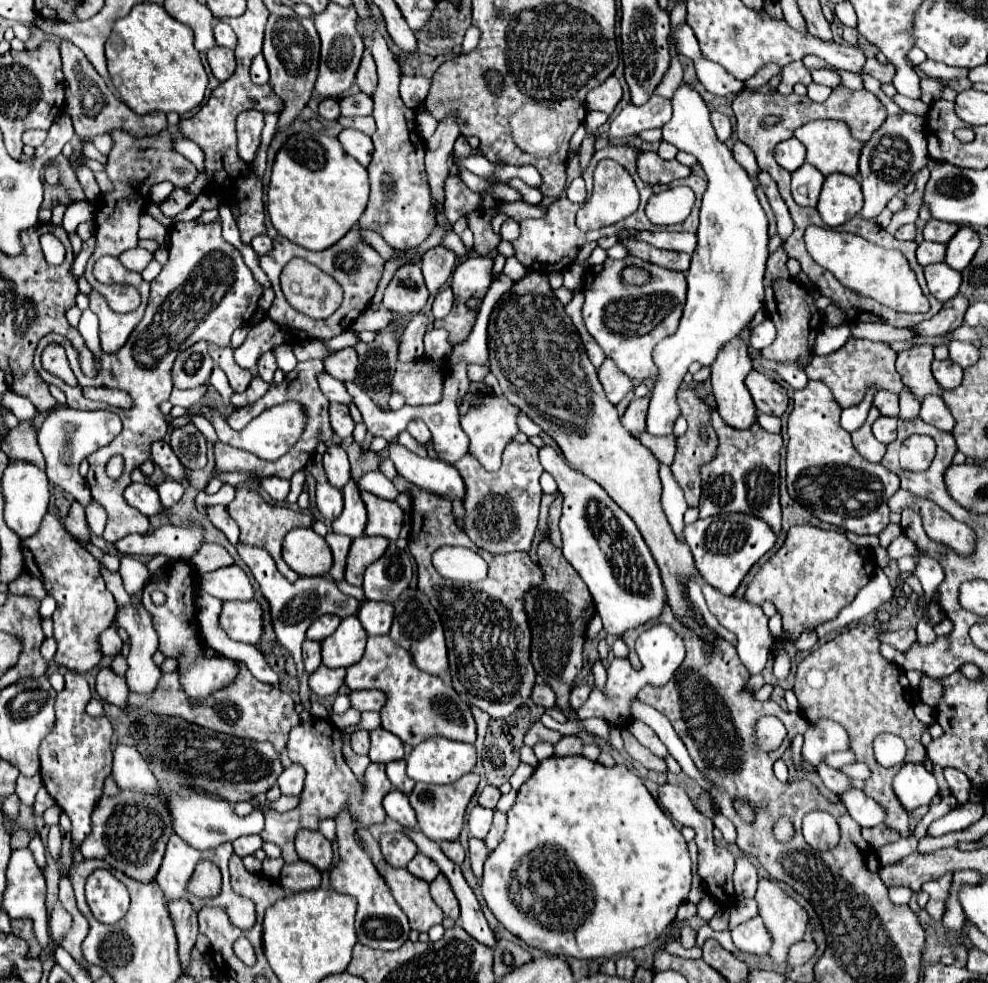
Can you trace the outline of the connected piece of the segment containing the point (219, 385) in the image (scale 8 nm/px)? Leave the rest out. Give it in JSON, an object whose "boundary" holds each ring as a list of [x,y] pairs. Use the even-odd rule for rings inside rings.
{"boundary":[[[214,365],[214,371],[210,375],[210,385],[224,397],[224,401],[230,405],[230,397],[232,397],[232,389],[228,389],[228,381],[226,375],[222,373],[222,369],[218,365]]]}

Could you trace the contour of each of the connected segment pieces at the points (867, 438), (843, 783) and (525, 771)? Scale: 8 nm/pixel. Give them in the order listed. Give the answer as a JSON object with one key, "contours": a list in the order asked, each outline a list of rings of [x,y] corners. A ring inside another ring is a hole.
{"contours":[[[[872,405],[866,423],[864,423],[856,433],[852,433],[852,441],[854,441],[856,449],[858,449],[858,453],[860,453],[862,457],[868,457],[868,461],[876,461],[876,463],[880,463],[880,459],[882,459],[884,453],[886,453],[886,445],[880,443],[880,441],[872,435],[872,423],[874,423],[878,417],[880,417],[880,411]]],[[[822,763],[822,765],[816,767],[816,771],[818,771],[822,783],[824,783],[836,797],[840,797],[842,793],[846,793],[846,791],[852,789],[852,781],[850,781],[850,777],[844,775],[844,773],[840,773],[838,769],[834,769],[834,767]]],[[[520,763],[520,767],[514,771],[514,775],[510,777],[510,783],[512,783],[512,789],[514,791],[518,791],[520,787],[522,787],[522,783],[530,777],[530,765],[526,765],[526,763]]]]}

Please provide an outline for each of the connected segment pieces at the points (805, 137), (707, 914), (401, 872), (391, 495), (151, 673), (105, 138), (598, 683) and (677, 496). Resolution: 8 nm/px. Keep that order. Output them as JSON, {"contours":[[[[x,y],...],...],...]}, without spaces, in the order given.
{"contours":[[[[832,119],[808,121],[806,125],[794,131],[794,137],[802,141],[802,145],[806,147],[806,161],[814,165],[818,171],[822,171],[824,175],[830,175],[830,173],[844,173],[852,177],[858,175],[858,157],[864,143],[852,137],[850,127],[844,121],[832,121]]],[[[710,895],[702,897],[702,901],[696,907],[698,907],[698,917],[704,919],[704,921],[710,921],[716,915],[716,911],[720,909],[718,903],[716,903],[716,899],[712,899]]],[[[360,829],[360,837],[364,839],[364,847],[366,847],[366,851],[370,853],[370,857],[372,857],[372,861],[374,861],[376,869],[382,873],[386,885],[390,887],[390,891],[392,891],[396,903],[398,903],[398,905],[402,907],[402,911],[408,915],[410,927],[412,927],[414,931],[418,931],[418,933],[424,933],[424,931],[428,931],[432,925],[440,925],[440,923],[444,921],[444,913],[438,909],[438,905],[436,905],[434,899],[430,897],[428,883],[422,881],[422,879],[418,879],[418,877],[412,877],[412,873],[410,873],[408,869],[396,869],[396,867],[388,865],[386,859],[384,859],[384,855],[380,853],[378,841],[372,837],[372,833],[370,833],[368,829]]],[[[366,473],[364,477],[358,479],[358,485],[362,491],[370,491],[374,495],[380,495],[380,497],[392,499],[392,501],[396,501],[400,495],[400,491],[394,487],[394,483],[388,477],[384,477],[382,473]]],[[[132,595],[132,601],[128,605],[118,607],[114,621],[116,621],[118,627],[124,627],[130,635],[130,655],[128,655],[128,673],[126,673],[128,687],[132,691],[138,691],[138,693],[150,693],[150,689],[156,689],[158,679],[162,675],[160,667],[152,661],[152,653],[158,649],[158,635],[152,627],[152,617],[144,609],[142,601],[136,595]]],[[[104,134],[93,138],[92,143],[104,155],[108,155],[113,147],[113,140],[110,135]]],[[[597,660],[592,666],[592,674],[594,676],[595,687],[603,690],[607,681],[607,671],[601,660]]],[[[660,465],[660,479],[662,479],[662,509],[674,529],[674,533],[682,537],[682,529],[684,529],[684,513],[688,509],[688,503],[684,499],[684,493],[680,489],[680,485],[676,483],[676,479],[672,477],[672,471],[670,469],[664,469],[664,465]]]]}

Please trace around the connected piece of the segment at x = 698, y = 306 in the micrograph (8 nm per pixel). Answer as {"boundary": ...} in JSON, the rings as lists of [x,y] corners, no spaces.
{"boundary":[[[682,81],[678,85],[678,89],[674,91],[672,111],[674,111],[672,119],[668,121],[668,125],[662,127],[664,141],[672,143],[680,151],[696,155],[698,163],[706,171],[708,189],[704,193],[702,207],[700,207],[700,227],[696,233],[698,245],[692,255],[690,269],[686,271],[688,299],[684,305],[680,327],[674,335],[662,339],[654,349],[654,363],[658,367],[658,377],[650,391],[650,407],[648,407],[648,419],[646,419],[646,423],[648,423],[646,429],[652,435],[672,435],[674,421],[680,417],[676,391],[678,391],[684,375],[688,373],[690,363],[698,361],[700,365],[712,365],[716,361],[720,349],[728,341],[736,339],[746,329],[746,325],[752,321],[752,317],[762,309],[762,305],[764,305],[764,271],[766,271],[766,259],[768,259],[768,219],[766,219],[762,205],[758,203],[758,197],[754,191],[756,189],[754,181],[750,179],[746,169],[732,157],[732,151],[726,147],[726,143],[722,143],[716,137],[714,127],[710,123],[708,105],[704,103],[700,93],[690,83]]]}

